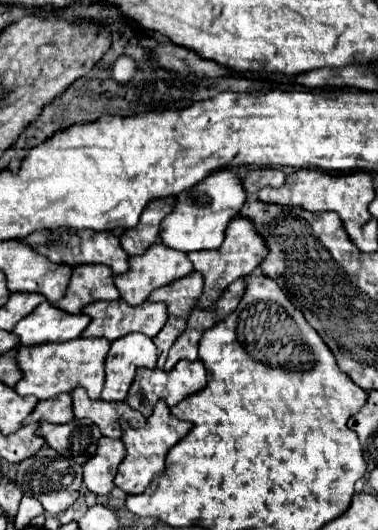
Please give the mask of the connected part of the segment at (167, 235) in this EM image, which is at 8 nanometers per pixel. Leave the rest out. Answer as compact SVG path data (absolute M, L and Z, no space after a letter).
M224 169L210 173L198 183L198 187L192 187L192 193L182 191L180 195L176 195L172 213L160 225L160 241L166 247L182 253L218 249L224 241L224 231L228 223L238 215L238 207L242 207L242 201L246 201L246 191L232 171Z

